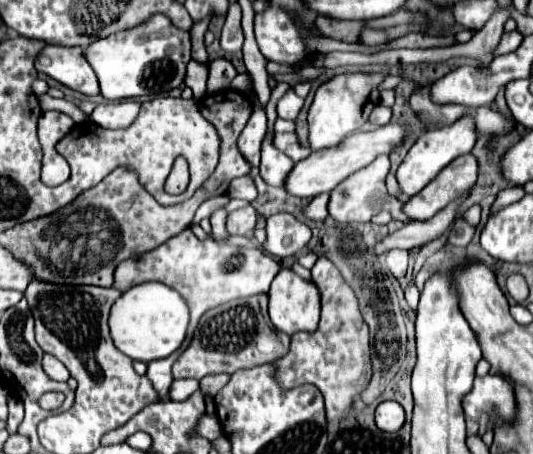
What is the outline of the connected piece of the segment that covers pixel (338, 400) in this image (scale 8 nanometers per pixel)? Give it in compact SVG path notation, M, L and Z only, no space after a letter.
M320 256L312 268L312 278L322 296L322 316L314 334L294 334L290 352L274 362L274 378L282 388L296 388L300 384L314 384L326 402L328 420L344 420L354 404L354 398L368 386L372 378L370 362L370 334L358 310L354 290L346 284L338 268Z

